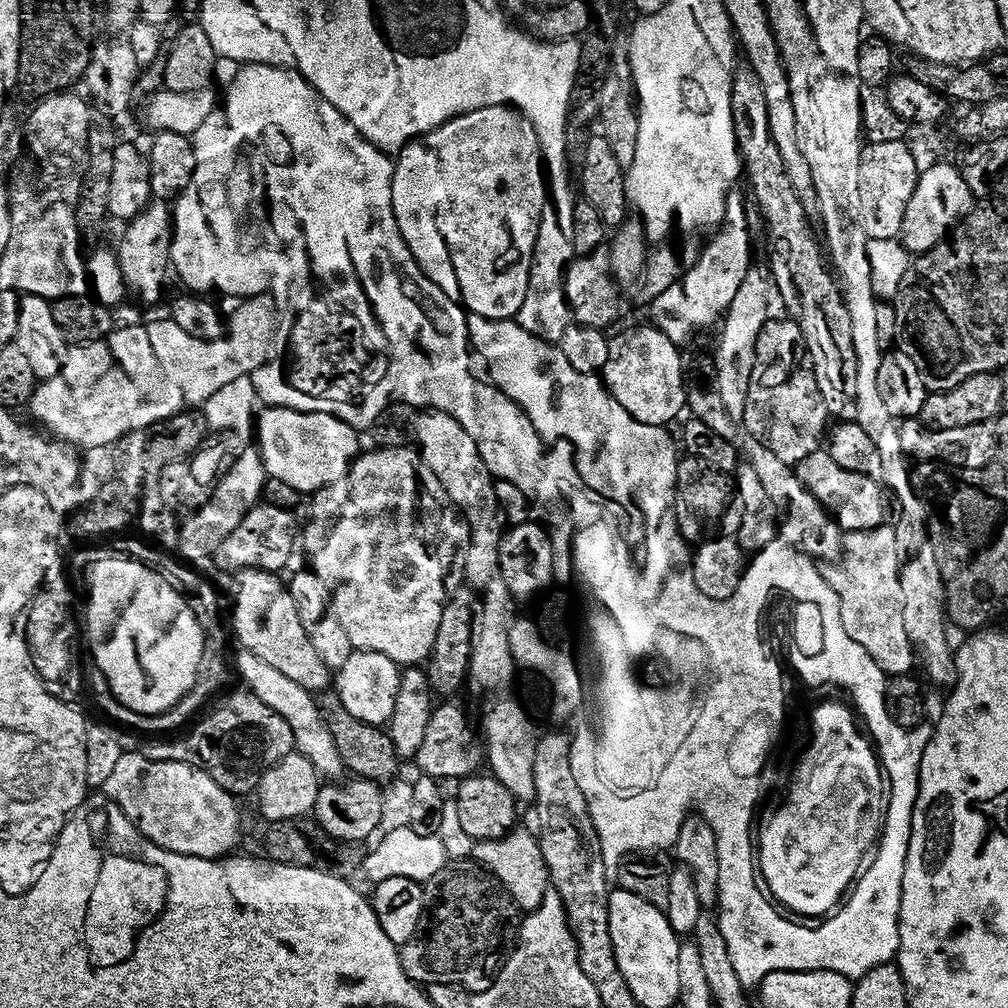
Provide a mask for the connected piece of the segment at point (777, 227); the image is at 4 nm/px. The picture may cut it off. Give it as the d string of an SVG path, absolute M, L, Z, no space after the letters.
M740 66L733 73L734 90L731 91L731 113L734 114L735 138L740 148L741 163L744 165L746 178L750 180L750 186L754 196L764 214L770 232L770 242L774 256L772 258L772 272L774 288L784 299L788 308L793 308L795 319L807 328L807 338L811 351L818 360L816 368L816 381L820 392L824 395L824 401L829 413L833 417L844 422L855 421L856 418L856 387L858 386L858 358L854 352L854 333L850 330L850 310L846 310L844 293L834 275L833 269L827 263L816 260L822 254L822 244L816 241L818 232L812 229L813 221L806 214L802 202L798 198L791 179L786 172L786 164L778 146L774 143L773 134L770 132L770 118L767 113L766 94L763 91L762 82L758 74L752 68Z

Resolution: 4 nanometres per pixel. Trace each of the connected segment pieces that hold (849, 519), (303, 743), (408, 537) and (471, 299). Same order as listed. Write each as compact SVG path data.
M827 450L810 454L810 458L799 464L798 475L801 483L808 488L810 494L818 500L829 517L845 533L869 532L885 523L885 489L877 481L866 478L862 474L850 474L850 470L842 470L842 466L834 462L834 458Z
M243 650L237 651L237 653L236 660L234 656L235 671L239 675L241 672L248 679L247 687L263 704L270 706L270 710L274 710L274 714L286 718L290 730L294 730L296 751L306 758L310 758L310 762L314 762L314 770L318 770L321 778L328 779L329 776L332 779L329 781L339 781L336 779L342 774L345 775L346 769L339 758L338 747L328 729L325 714L321 712L321 705L318 703L317 697L313 693L307 692L302 686L298 686L298 682L286 678L286 674L274 670L274 666L266 666L266 662L262 662L262 658Z
M376 448L372 452L365 451L357 459L348 472L345 480L339 480L328 488L315 493L311 497L312 513L308 516L308 525L302 528L302 552L308 555L311 571L326 582L332 592L332 610L335 612L342 630L350 638L353 649L361 652L384 654L399 666L420 666L429 659L434 650L434 642L438 633L438 626L442 621L446 593L443 586L443 576L438 558L432 560L428 552L424 552L424 544L416 544L416 484L412 484L412 448Z
M490 106L482 110L474 110L470 114L446 122L429 136L423 137L422 142L413 142L401 148L395 165L396 173L392 183L394 214L398 218L398 230L406 242L406 246L410 246L420 269L444 292L456 294L456 291L460 291L459 303L467 308L471 315L481 316L487 320L511 320L517 316L522 310L522 302L526 302L526 290L530 286L532 259L536 249L540 219L550 195L549 189L546 187L546 169L544 158L540 154L538 134L534 134L534 126L531 122L515 108Z

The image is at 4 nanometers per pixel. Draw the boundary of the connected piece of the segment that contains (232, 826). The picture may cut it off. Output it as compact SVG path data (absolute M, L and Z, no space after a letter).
M128 750L118 762L114 775L107 780L102 792L113 804L118 805L122 814L130 818L130 822L145 838L167 852L203 860L223 860L240 840L240 808L236 805L239 804L237 797L222 790L222 786L218 786L214 778L188 764L154 762L139 751Z

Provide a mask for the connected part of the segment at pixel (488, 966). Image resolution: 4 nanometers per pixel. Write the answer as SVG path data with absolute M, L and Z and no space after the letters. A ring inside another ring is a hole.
M465 858L447 864L437 868L436 873L424 884L425 912L418 922L414 938L410 938L410 942L400 948L400 961L406 974L418 985L459 984L473 994L485 992L490 990L492 981L500 975L500 969L514 947L522 923L522 913L502 882L498 882L498 878L494 878L491 872L487 872L475 860Z

